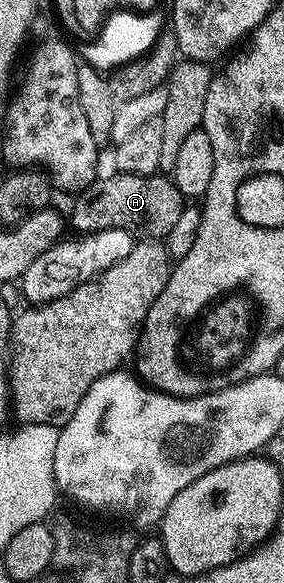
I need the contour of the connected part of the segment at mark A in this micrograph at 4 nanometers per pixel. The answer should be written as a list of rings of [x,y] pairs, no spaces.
[[[134,173],[111,175],[95,181],[76,196],[73,210],[67,213],[67,221],[74,234],[122,229],[141,239],[161,239],[168,235],[186,206],[183,194],[172,180],[159,173],[145,177]]]

